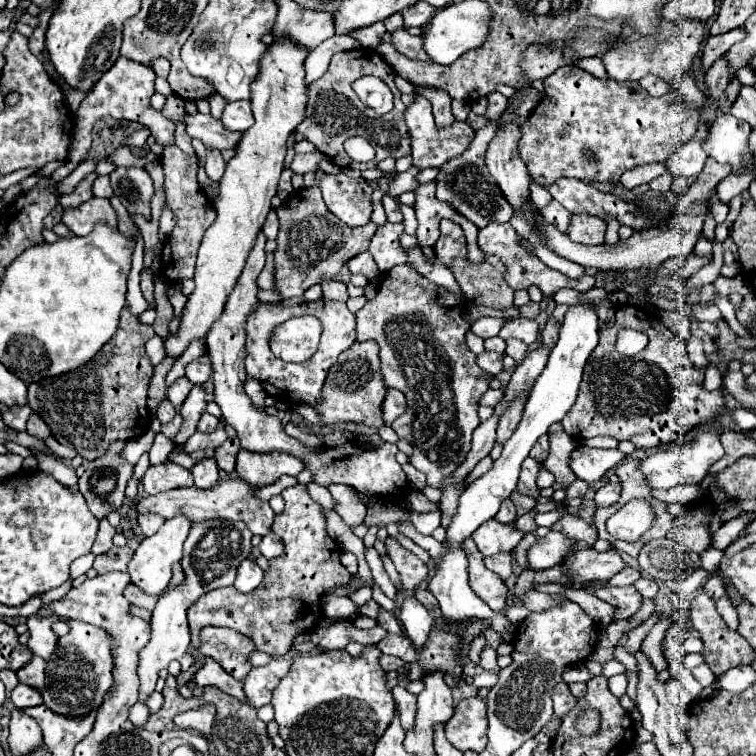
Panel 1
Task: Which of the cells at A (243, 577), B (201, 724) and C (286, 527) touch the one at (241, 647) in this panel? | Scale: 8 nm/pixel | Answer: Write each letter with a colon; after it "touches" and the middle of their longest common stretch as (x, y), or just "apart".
A: apart
B: apart
C: touches (223, 627)

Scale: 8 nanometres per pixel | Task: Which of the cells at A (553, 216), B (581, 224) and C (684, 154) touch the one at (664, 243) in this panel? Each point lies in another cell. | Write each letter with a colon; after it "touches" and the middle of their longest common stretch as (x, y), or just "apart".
A: touches (551, 223)
B: touches (582, 243)
C: touches (700, 172)

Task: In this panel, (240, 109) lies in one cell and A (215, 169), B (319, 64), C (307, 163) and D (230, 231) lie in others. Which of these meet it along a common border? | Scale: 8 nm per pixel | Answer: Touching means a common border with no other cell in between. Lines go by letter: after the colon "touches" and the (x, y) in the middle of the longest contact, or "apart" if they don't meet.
A: apart
B: apart
C: apart
D: touches (252, 115)

